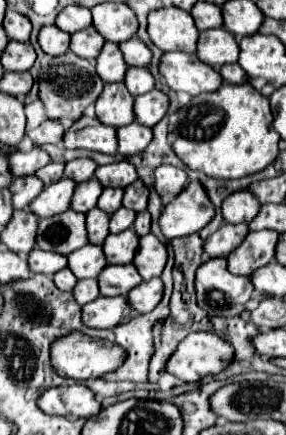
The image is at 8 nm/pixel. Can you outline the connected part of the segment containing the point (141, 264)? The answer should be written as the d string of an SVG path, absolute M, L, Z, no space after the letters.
M147 234L139 238L139 248L133 258L133 264L143 280L151 280L155 276L161 276L167 262L167 248L155 234Z

